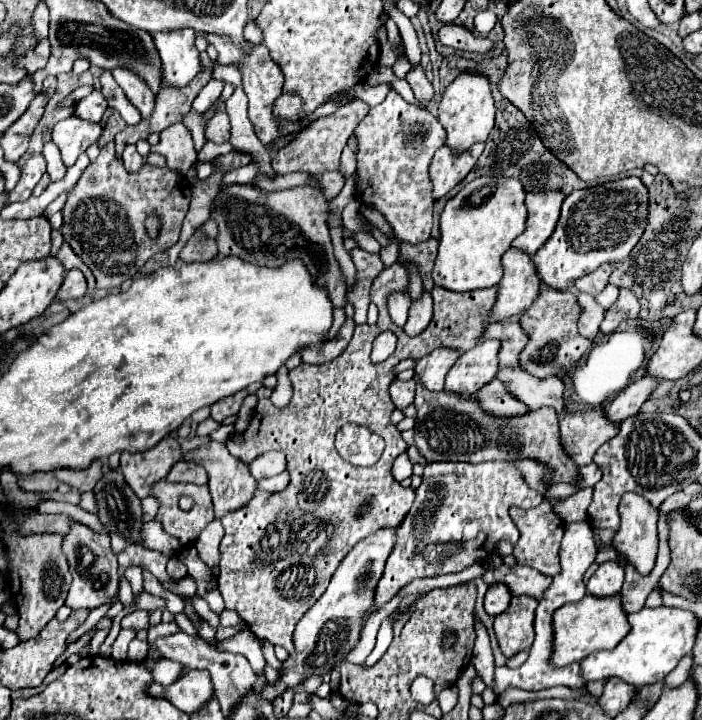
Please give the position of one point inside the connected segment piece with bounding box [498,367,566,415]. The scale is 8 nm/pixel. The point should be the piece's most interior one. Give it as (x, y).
(549, 392)

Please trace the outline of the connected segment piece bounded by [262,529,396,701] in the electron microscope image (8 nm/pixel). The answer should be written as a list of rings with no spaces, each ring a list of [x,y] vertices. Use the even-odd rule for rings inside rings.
[[[380,529],[378,533],[362,539],[338,565],[336,573],[330,579],[324,595],[306,611],[306,615],[298,621],[294,631],[296,653],[284,661],[282,679],[272,687],[262,689],[262,695],[268,701],[274,701],[286,687],[296,687],[310,675],[330,673],[334,667],[342,663],[342,659],[354,649],[360,639],[364,617],[374,603],[374,591],[378,579],[382,577],[384,563],[394,547],[396,529]]]

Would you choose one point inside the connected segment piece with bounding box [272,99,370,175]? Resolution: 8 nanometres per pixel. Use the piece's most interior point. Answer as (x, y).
(317, 149)

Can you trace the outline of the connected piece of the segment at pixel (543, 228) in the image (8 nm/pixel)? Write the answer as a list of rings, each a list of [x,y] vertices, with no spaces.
[[[538,191],[526,195],[528,221],[526,231],[514,239],[514,247],[520,247],[526,253],[536,253],[554,233],[554,227],[560,219],[562,191]]]

